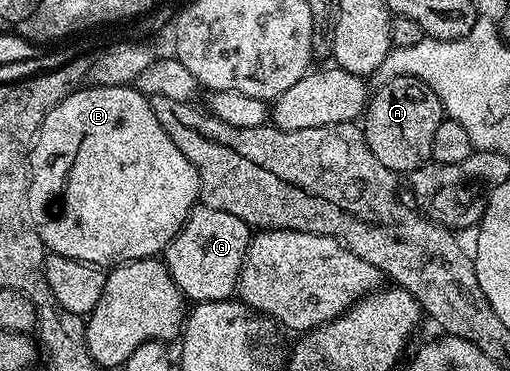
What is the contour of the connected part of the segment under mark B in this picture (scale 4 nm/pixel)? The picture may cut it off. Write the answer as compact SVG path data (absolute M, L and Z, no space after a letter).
M93 85L83 86L73 91L64 101L60 101L44 117L42 130L34 141L34 150L31 152L31 175L30 192L26 195L26 203L30 206L30 219L38 229L38 235L42 242L53 254L72 257L76 261L91 263L103 269L118 266L119 263L130 263L134 259L149 259L165 252L166 247L180 233L180 229L186 223L190 212L194 210L202 194L202 178L198 171L176 149L176 141L164 133L164 125L156 119L156 113L152 109L150 99L138 92L137 86L127 85L125 87L95 87Z

